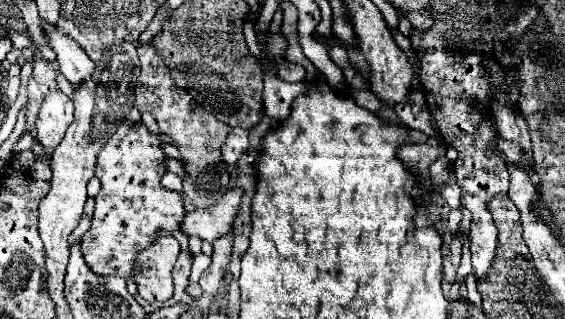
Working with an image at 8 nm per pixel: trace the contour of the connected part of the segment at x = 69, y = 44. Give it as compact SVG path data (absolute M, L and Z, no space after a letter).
M42 24L42 28L48 34L48 44L58 54L60 72L68 78L68 82L76 90L78 84L82 84L82 80L86 80L86 76L90 76L90 72L94 72L94 62L86 56L86 52L82 52L82 48L70 36L60 34L56 28L52 28L48 24Z

